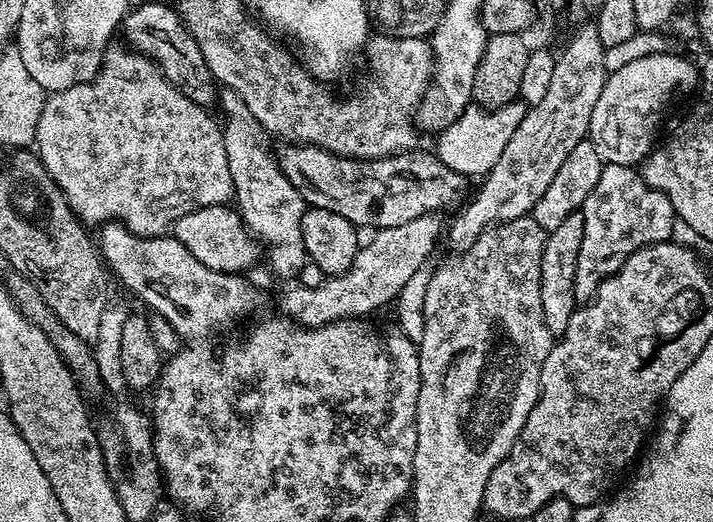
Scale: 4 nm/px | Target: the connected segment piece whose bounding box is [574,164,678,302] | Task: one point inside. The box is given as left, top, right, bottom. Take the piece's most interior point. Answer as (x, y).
(623, 213)

